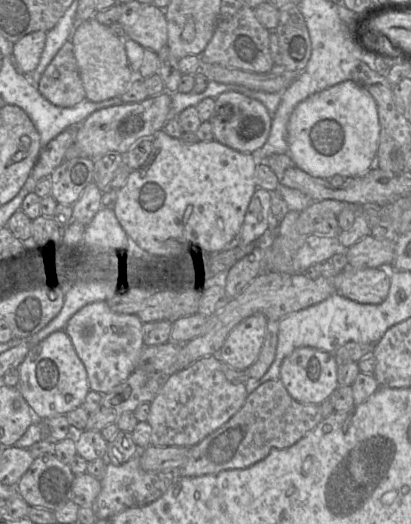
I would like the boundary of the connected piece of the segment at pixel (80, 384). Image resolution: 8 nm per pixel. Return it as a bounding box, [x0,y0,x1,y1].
[18,330,90,420]

